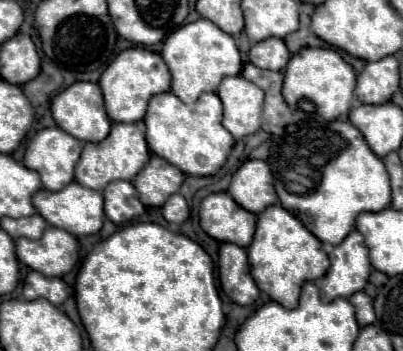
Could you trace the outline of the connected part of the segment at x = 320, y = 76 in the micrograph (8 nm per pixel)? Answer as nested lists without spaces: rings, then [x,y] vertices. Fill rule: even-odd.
[[[303,48],[291,56],[285,68],[283,98],[291,110],[311,112],[323,122],[337,120],[351,110],[355,90],[355,70],[343,60],[343,56],[333,48]]]

